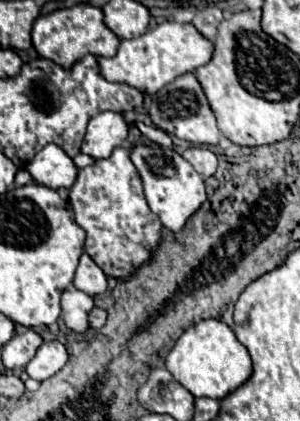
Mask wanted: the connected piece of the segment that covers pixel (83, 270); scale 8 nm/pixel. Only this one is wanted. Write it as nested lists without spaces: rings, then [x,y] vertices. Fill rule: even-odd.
[[[83,253],[79,257],[79,265],[77,265],[77,271],[73,277],[73,285],[79,291],[85,291],[87,295],[97,295],[97,293],[103,293],[107,289],[107,277],[101,271],[101,267],[87,253]]]

